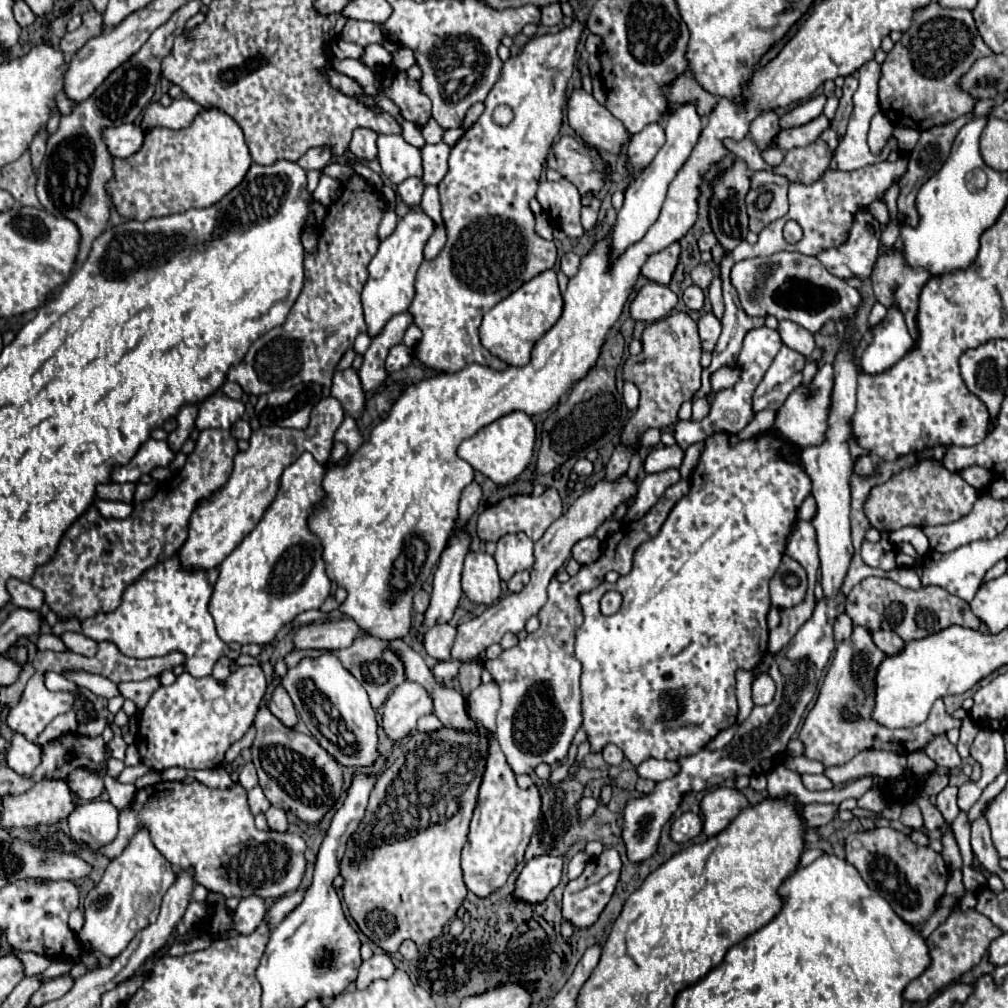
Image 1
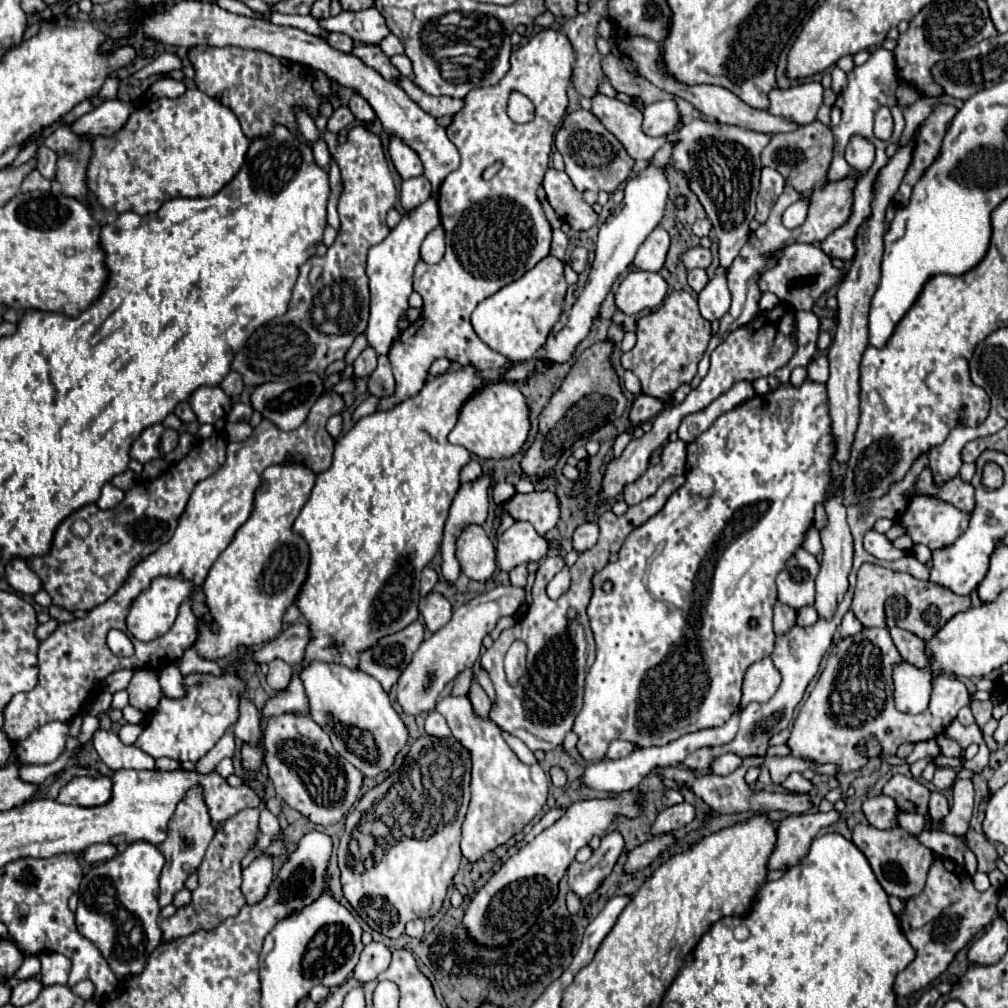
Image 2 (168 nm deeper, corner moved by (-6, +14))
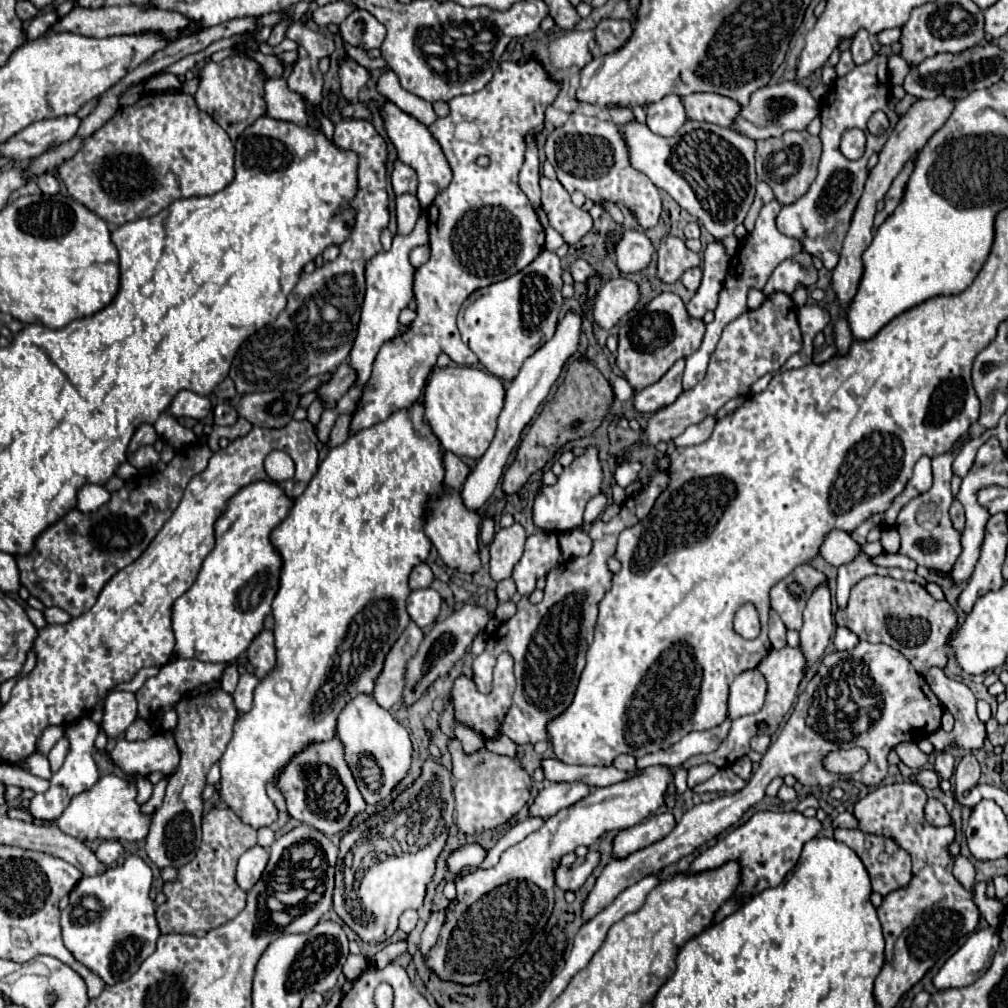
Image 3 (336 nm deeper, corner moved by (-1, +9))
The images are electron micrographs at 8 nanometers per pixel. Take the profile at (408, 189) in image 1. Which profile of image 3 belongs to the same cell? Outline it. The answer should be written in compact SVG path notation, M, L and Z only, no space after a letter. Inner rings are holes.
M400 194L396 198L396 216L398 216L398 234L408 234L420 216L420 204L416 194Z

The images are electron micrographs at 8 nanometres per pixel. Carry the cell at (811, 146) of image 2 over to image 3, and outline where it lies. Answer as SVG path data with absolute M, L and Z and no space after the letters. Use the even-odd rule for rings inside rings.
M806 130L802 132L786 132L778 138L766 138L756 142L756 172L758 180L768 182L772 186L774 196L780 204L792 204L800 196L804 196L810 188L810 184L816 178L820 154L822 154L822 142L818 136L808 134Z

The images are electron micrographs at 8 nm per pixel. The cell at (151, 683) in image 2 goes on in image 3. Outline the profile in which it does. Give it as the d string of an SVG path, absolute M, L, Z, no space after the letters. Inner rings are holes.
M116 690L106 698L102 730L108 736L120 736L138 718L138 702L134 692Z

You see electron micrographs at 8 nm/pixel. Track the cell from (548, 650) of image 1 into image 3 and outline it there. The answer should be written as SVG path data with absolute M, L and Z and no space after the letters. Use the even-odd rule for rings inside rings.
M656 472L648 488L624 500L618 516L614 516L610 522L602 522L600 518L594 520L590 528L590 536L594 540L592 552L586 558L574 558L550 570L544 588L544 600L540 604L532 604L528 596L522 596L518 602L518 612L510 620L500 624L500 628L488 638L486 650L474 658L472 680L484 694L492 690L492 668L498 654L510 652L514 658L514 674L518 686L514 692L514 702L506 712L504 722L500 724L500 734L508 736L512 742L520 746L536 744L542 740L548 742L548 722L552 722L572 704L580 674L586 664L586 650L592 644L592 630L598 618L598 602L610 588L612 572L608 570L606 560L616 552L618 534L646 518L666 486L668 474Z

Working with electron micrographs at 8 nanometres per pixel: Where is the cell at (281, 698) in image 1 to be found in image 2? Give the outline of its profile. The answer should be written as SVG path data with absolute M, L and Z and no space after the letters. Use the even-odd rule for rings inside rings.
M273 659L273 661L269 663L267 685L269 685L271 689L275 689L275 691L285 689L287 683L289 683L289 679L291 679L291 675L293 675L293 667L291 667L291 665L287 665L287 663L281 661L281 659Z

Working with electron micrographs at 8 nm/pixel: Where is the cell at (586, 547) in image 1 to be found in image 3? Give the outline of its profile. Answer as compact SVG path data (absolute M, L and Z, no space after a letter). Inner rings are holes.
M582 528L560 532L558 534L558 544L560 544L564 560L572 560L572 558L578 558L578 556L588 556L590 550L592 550L592 538Z

